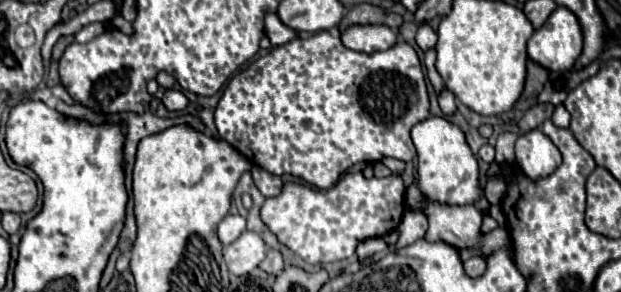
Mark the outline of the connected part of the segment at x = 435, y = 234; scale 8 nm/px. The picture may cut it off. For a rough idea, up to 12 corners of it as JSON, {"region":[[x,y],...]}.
{"region":[[416,184],[410,208],[424,208],[424,238],[486,258],[510,242],[502,228],[484,234],[474,206],[422,204]]}

